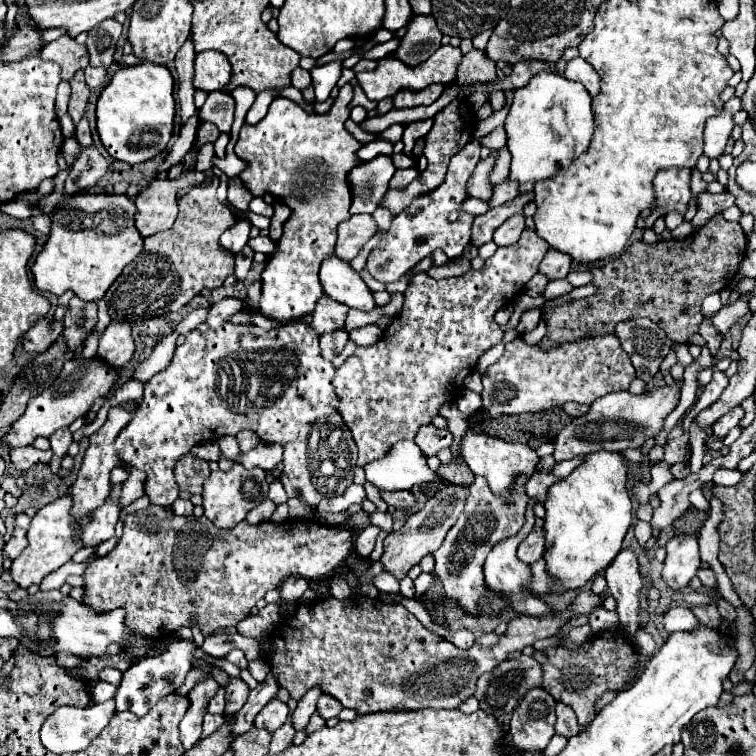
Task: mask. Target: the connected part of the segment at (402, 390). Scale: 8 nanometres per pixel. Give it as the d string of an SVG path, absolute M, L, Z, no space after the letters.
M526 228L514 246L498 248L496 254L486 260L482 270L468 270L458 278L434 280L420 272L412 278L404 292L404 306L392 324L384 330L384 336L372 344L356 348L354 354L336 370L334 388L340 400L338 412L344 424L350 428L358 448L358 466L366 466L386 452L400 438L414 438L416 428L430 424L444 402L454 400L454 390L464 388L464 378L474 370L478 358L496 346L504 332L494 322L494 312L508 304L514 296L522 293L526 283L538 272L538 266L550 246L536 236L534 230Z

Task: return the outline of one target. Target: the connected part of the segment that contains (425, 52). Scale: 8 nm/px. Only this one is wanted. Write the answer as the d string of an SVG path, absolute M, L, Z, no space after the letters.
M414 16L400 46L392 54L408 66L418 66L440 48L440 40L442 34L436 22L432 22L432 16Z

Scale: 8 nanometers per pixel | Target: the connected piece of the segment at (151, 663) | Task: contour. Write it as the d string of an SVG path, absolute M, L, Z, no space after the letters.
M176 640L170 644L170 648L166 652L162 652L156 658L140 658L136 660L124 674L122 674L122 682L118 686L118 692L114 696L116 702L116 712L124 712L130 710L136 716L146 716L148 710L162 700L164 696L176 692L182 684L186 674L192 670L192 652L196 650L194 642L188 640Z

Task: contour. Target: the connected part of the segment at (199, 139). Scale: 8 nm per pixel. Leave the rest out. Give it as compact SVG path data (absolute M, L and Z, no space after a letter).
M210 122L200 124L200 128L198 128L196 134L198 134L198 136L196 136L196 140L194 140L194 148L200 148L200 146L204 146L206 142L212 142L212 140L216 140L216 138L220 136L218 128L216 128L214 124L210 124Z

